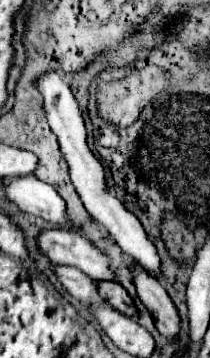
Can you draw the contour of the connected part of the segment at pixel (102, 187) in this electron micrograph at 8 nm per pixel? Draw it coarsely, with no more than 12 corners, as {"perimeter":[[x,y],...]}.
{"perimeter":[[38,76],[50,130],[88,214],[124,254],[160,278],[142,224],[106,196],[104,168],[86,146],[70,86]]}

